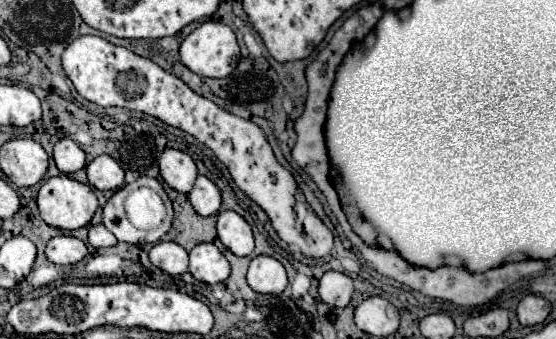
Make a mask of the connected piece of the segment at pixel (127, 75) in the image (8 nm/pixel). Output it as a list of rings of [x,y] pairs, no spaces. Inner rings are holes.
[[[79,36],[65,48],[61,60],[65,74],[85,100],[99,106],[123,106],[145,112],[169,126],[181,128],[209,146],[227,166],[233,182],[265,210],[281,240],[297,246],[305,256],[313,258],[323,258],[331,252],[331,230],[307,204],[291,172],[277,162],[271,144],[257,124],[219,108],[215,102],[195,94],[183,80],[165,72],[155,62],[137,56],[123,46],[115,46],[101,36]]]

